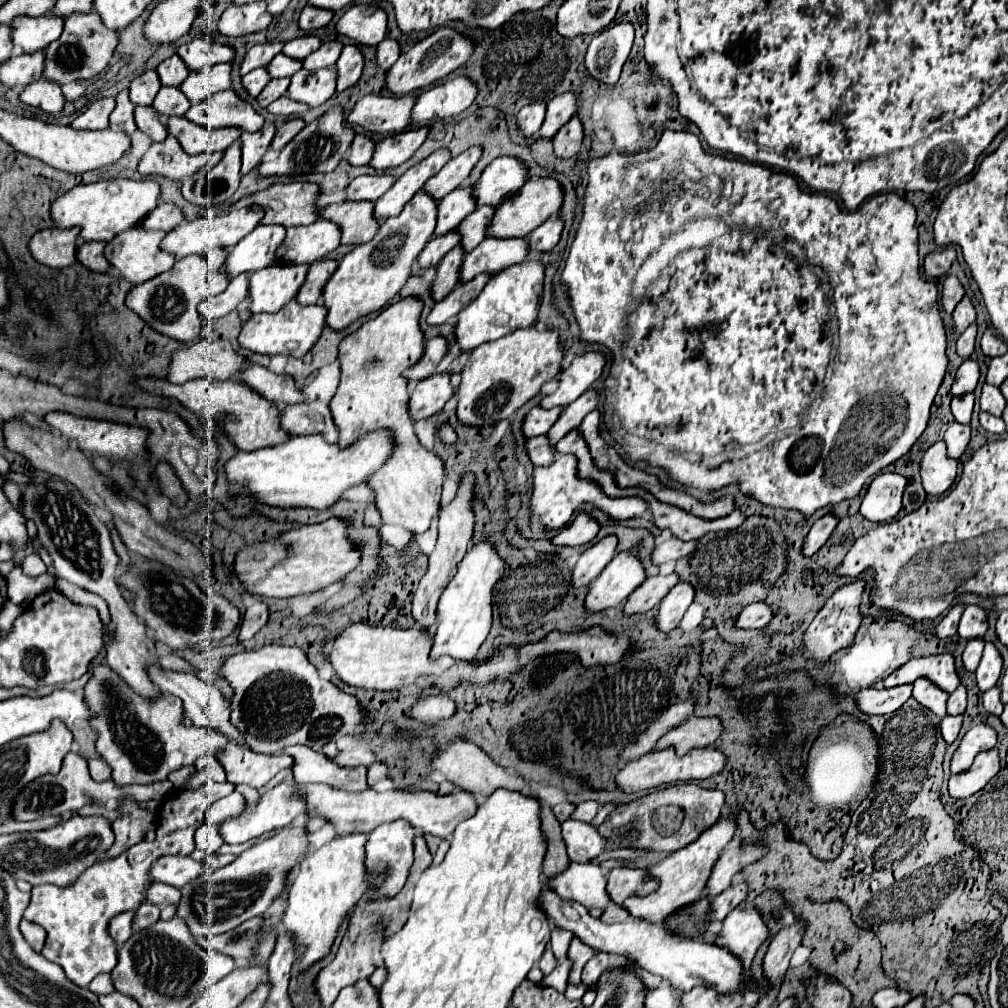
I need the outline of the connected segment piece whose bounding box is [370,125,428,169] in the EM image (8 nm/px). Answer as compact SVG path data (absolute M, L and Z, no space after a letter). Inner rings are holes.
M426 125L412 127L412 129L406 129L402 133L390 135L390 137L386 137L378 143L370 165L374 169L396 167L396 165L408 161L418 151L418 147L424 143L426 137L428 137L428 127Z

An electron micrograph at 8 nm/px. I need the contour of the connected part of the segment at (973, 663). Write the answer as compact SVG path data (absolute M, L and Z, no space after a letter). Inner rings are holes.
M980 637L970 639L966 643L966 649L962 653L962 661L964 661L964 667L968 671L976 671L978 663L980 663L980 657L982 657L982 649L984 649L984 639L980 639Z

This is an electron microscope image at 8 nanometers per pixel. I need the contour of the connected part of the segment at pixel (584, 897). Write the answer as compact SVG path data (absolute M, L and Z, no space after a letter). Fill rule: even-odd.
M572 863L562 875L556 875L546 885L556 889L562 899L578 901L586 909L602 909L600 921L606 921L608 925L624 923L630 917L622 905L610 901L610 895L606 893L606 877L594 863Z

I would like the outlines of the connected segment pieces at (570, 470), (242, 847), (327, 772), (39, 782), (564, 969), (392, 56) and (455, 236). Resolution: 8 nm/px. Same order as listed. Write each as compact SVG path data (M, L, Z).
M560 455L552 465L548 467L536 467L534 469L534 491L532 491L532 515L538 513L540 521L548 529L564 527L570 521L570 515L580 511L584 503L594 503L602 511L606 511L612 519L630 519L630 517L642 517L648 511L648 505L642 497L608 497L604 489L594 483L592 479L584 479L578 475L578 459L574 455Z
M258 839L258 841L246 841L246 843L237 844L237 845L228 845L223 844L218 851L216 851L215 855L223 855L223 854L235 854L240 855L242 851L246 851L246 849L250 849L250 847L254 847L254 845L258 845L260 841L264 841L264 839Z
M292 745L284 753L294 757L294 777L298 783L324 783L344 791L364 791L370 787L366 767L342 767L306 745Z
M68 753L64 757L64 765L58 775L42 775L38 779L30 781L18 793L18 797L14 797L14 807L10 811L10 817L14 817L16 821L32 821L32 819L40 819L46 815L62 815L66 811L76 811L76 809L88 805L88 795L106 803L110 799L118 801L122 797L134 797L138 801L152 801L152 799L162 799L168 793L170 793L170 781L160 781L160 783L152 783L152 785L130 785L130 787L118 787L114 781L96 783L96 781L92 781L92 777L88 773L86 759L80 753Z
M569 958L558 964L558 967L550 973L550 975L546 975L542 979L543 987L554 987L558 992L565 992L567 986L568 975L570 971L570 967L572 962Z
M386 37L380 45L378 45L378 65L382 69L390 69L390 65L394 65L394 61L400 57L402 49L400 49L400 43L392 37Z
M454 229L452 233L444 233L442 237L434 237L428 241L428 245L422 249L422 253L418 255L418 263L420 267L432 267L438 265L438 261L442 261L442 257L460 243L460 233Z

